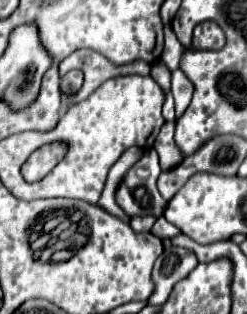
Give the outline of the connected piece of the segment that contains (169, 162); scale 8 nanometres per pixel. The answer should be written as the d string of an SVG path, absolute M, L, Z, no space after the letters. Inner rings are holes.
M165 122L157 140L155 140L155 144L153 144L153 148L159 154L161 170L171 170L171 168L175 168L183 162L183 152L175 144L173 132L175 132L175 122Z

